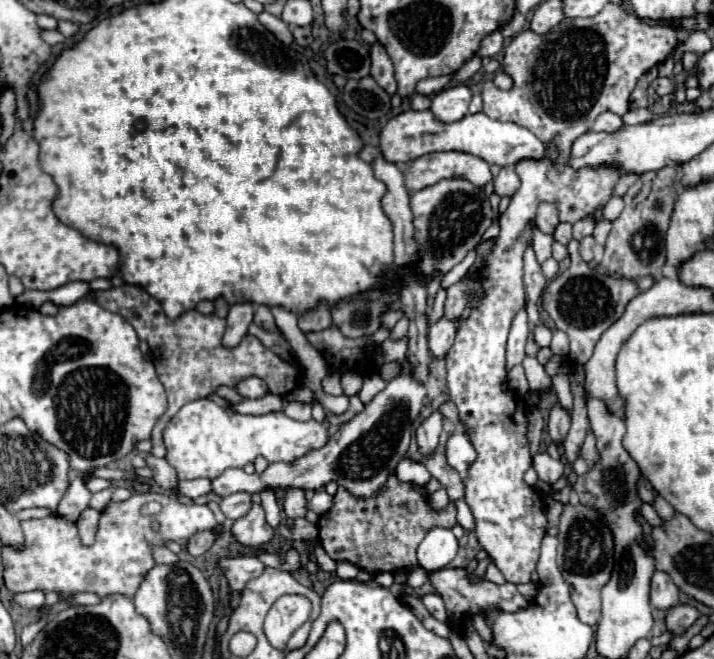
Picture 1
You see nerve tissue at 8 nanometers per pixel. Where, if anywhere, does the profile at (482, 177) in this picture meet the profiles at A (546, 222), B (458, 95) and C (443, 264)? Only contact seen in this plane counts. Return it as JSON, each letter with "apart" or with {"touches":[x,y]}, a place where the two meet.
{"A":"apart","B":"apart","C":{"touches":[448,178]}}

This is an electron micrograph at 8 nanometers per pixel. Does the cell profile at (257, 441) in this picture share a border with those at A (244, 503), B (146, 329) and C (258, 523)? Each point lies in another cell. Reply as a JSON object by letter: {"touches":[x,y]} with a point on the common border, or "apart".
{"A":"apart","B":{"touches":[172,418]},"C":"apart"}

